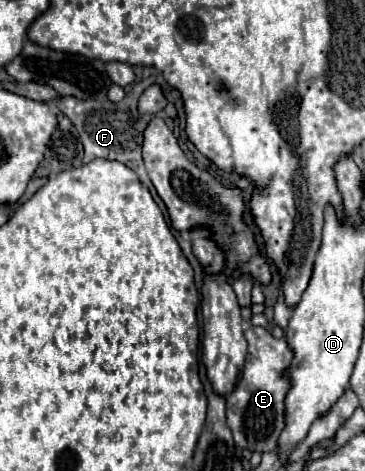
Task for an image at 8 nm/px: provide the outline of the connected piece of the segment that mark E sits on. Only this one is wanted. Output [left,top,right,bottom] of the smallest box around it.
[226,326,292,452]

